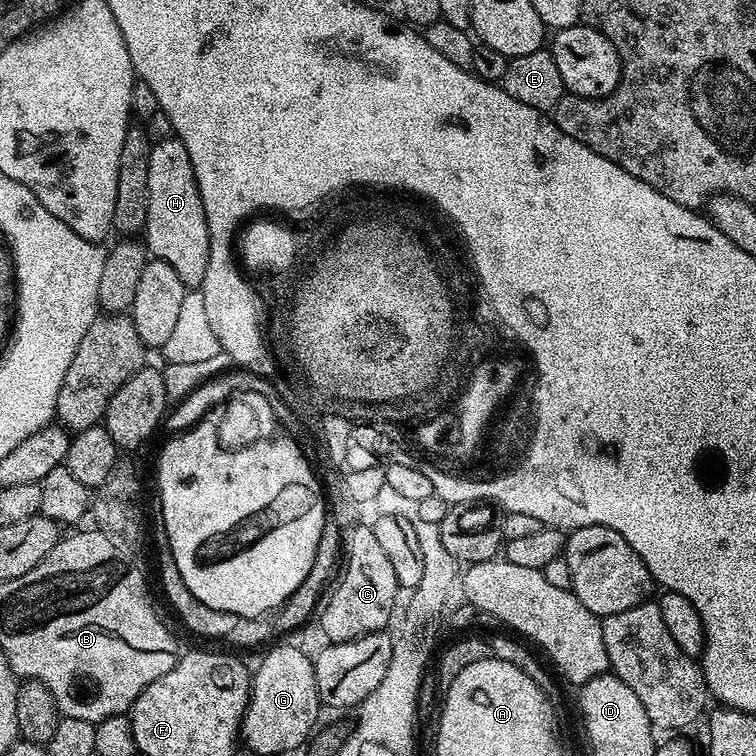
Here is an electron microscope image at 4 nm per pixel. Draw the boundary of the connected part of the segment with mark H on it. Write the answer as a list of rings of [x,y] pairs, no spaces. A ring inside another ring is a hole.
[[[175,138],[158,140],[150,150],[150,210],[146,225],[146,247],[155,259],[174,266],[174,274],[182,278],[185,289],[199,289],[206,278],[206,262],[210,250],[210,234],[206,226],[206,210],[190,166],[186,146]]]

